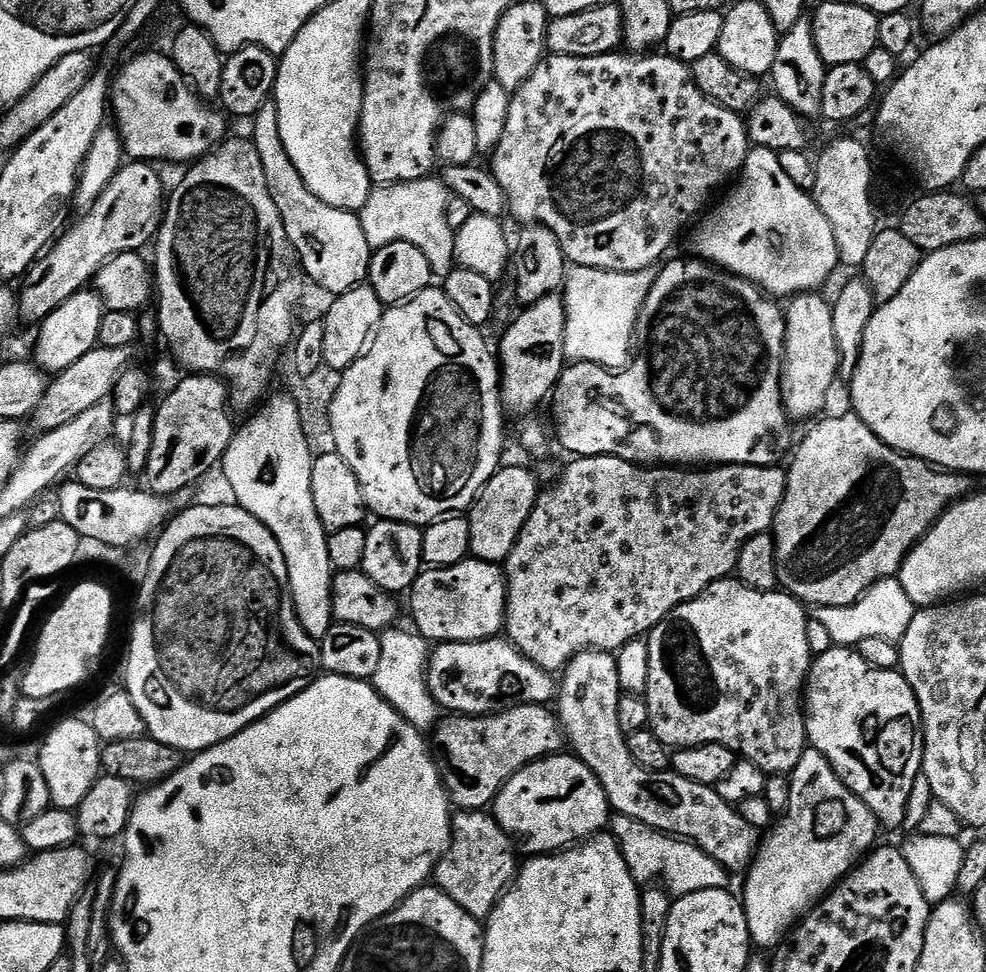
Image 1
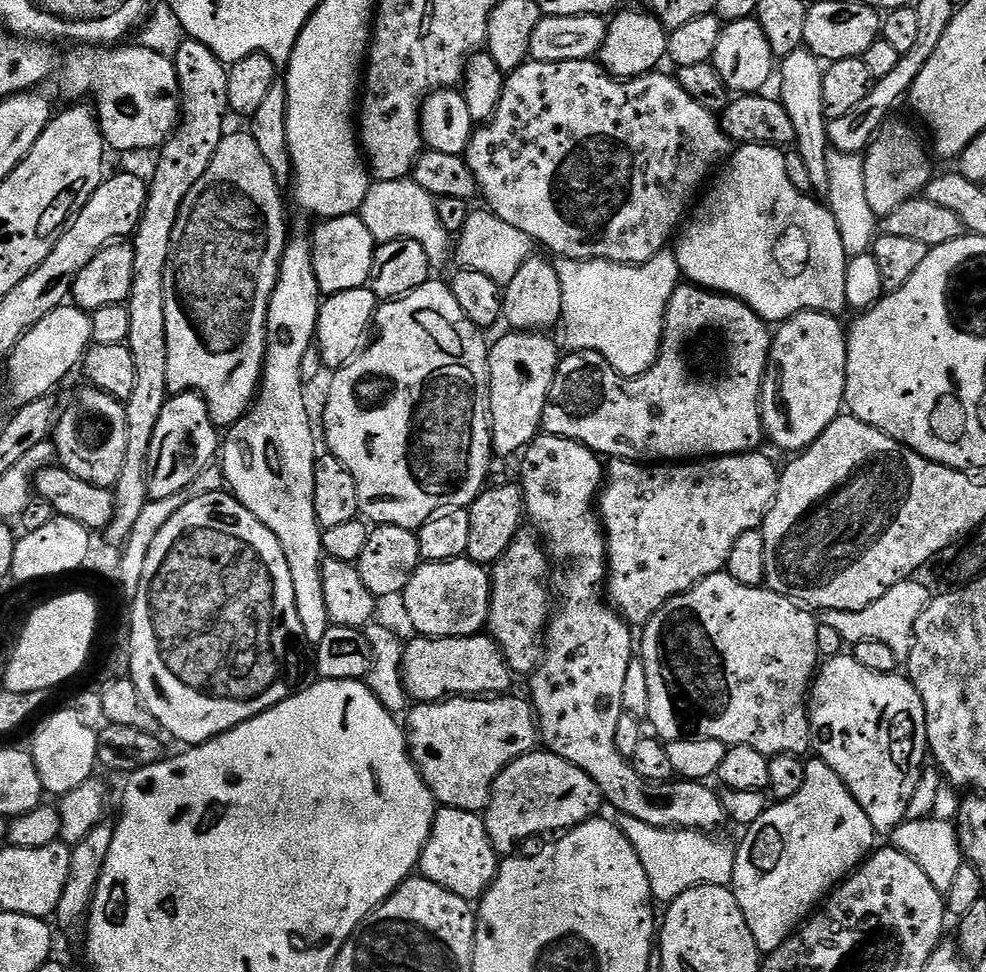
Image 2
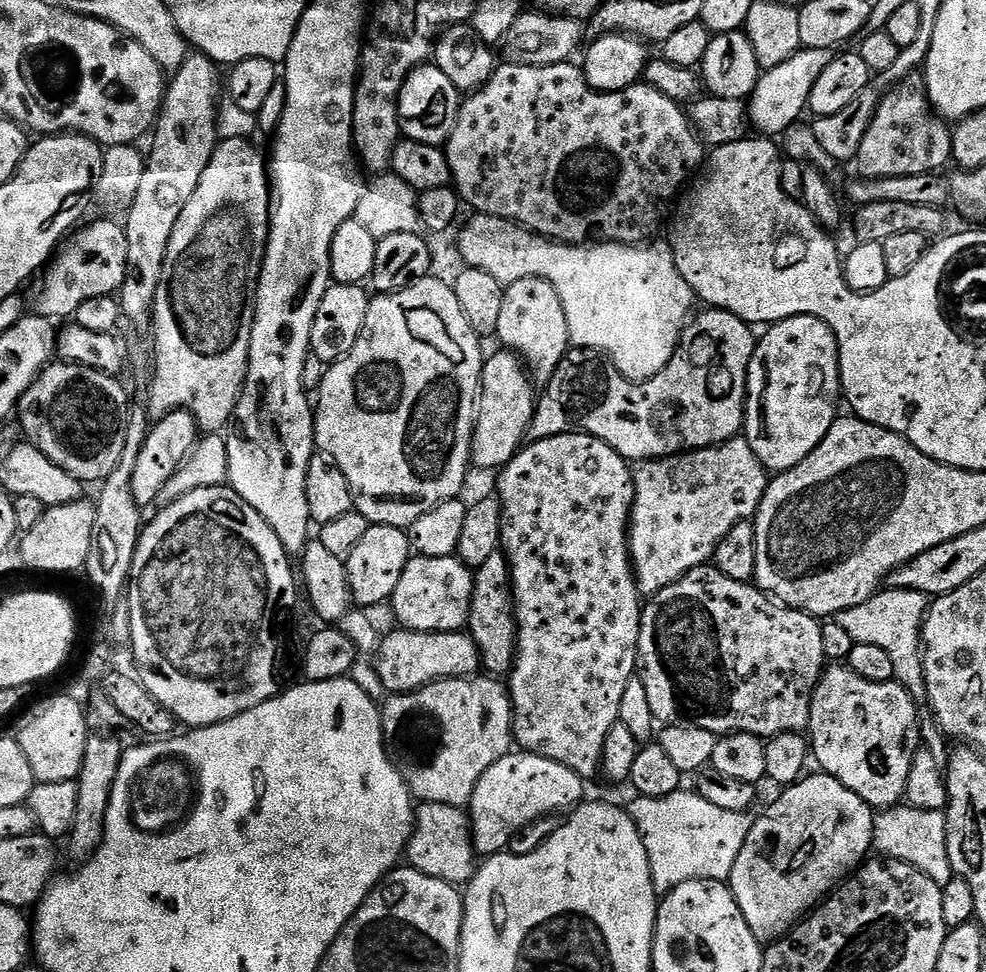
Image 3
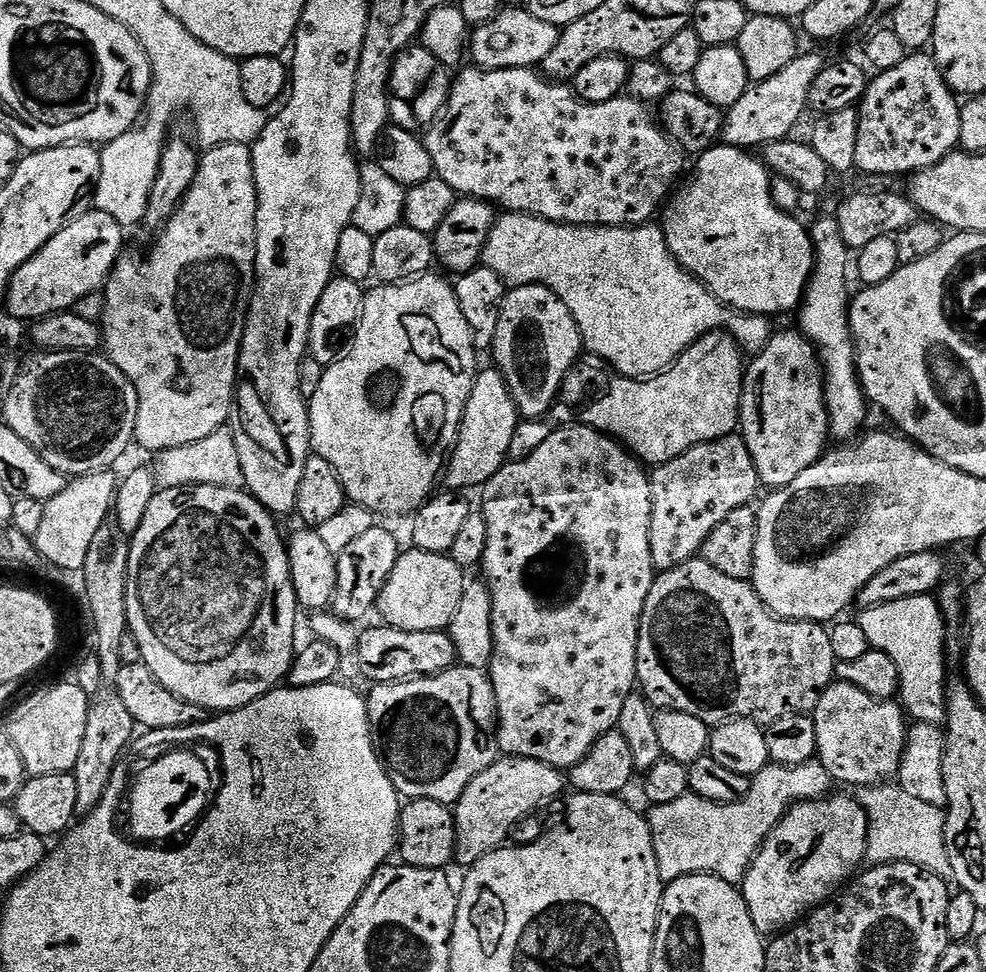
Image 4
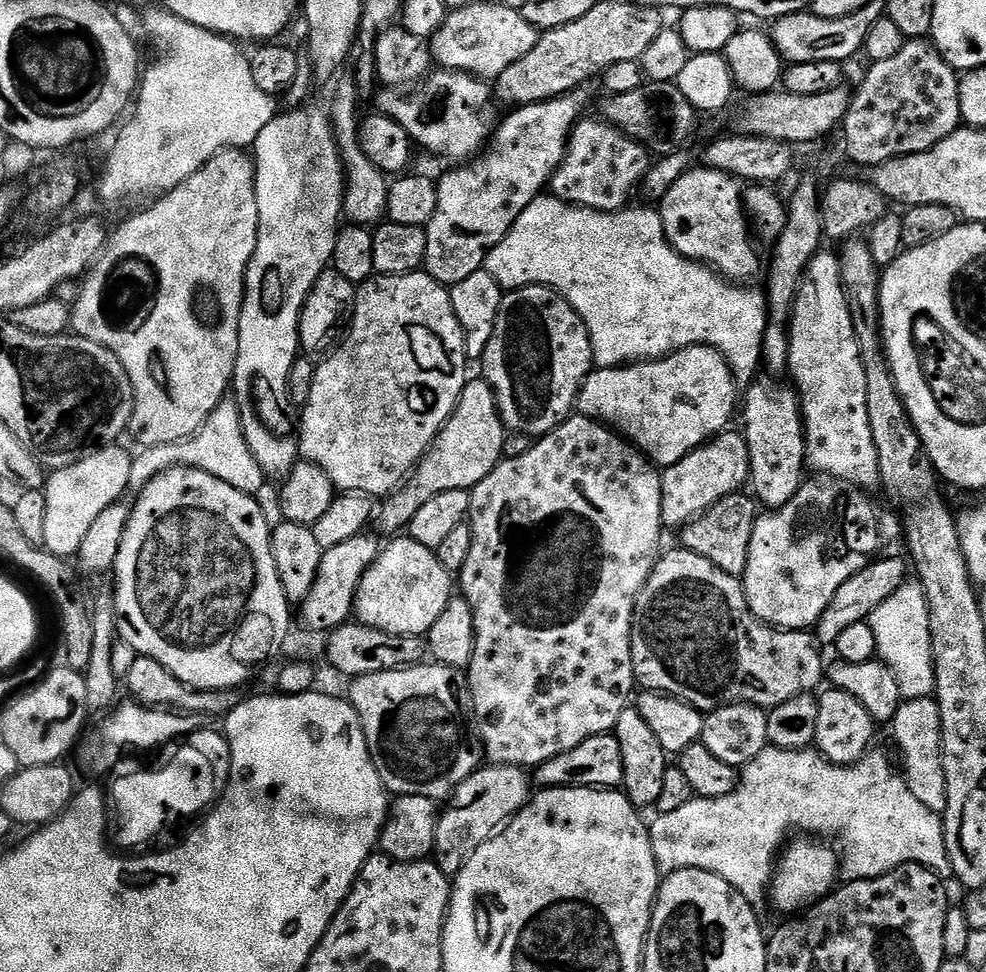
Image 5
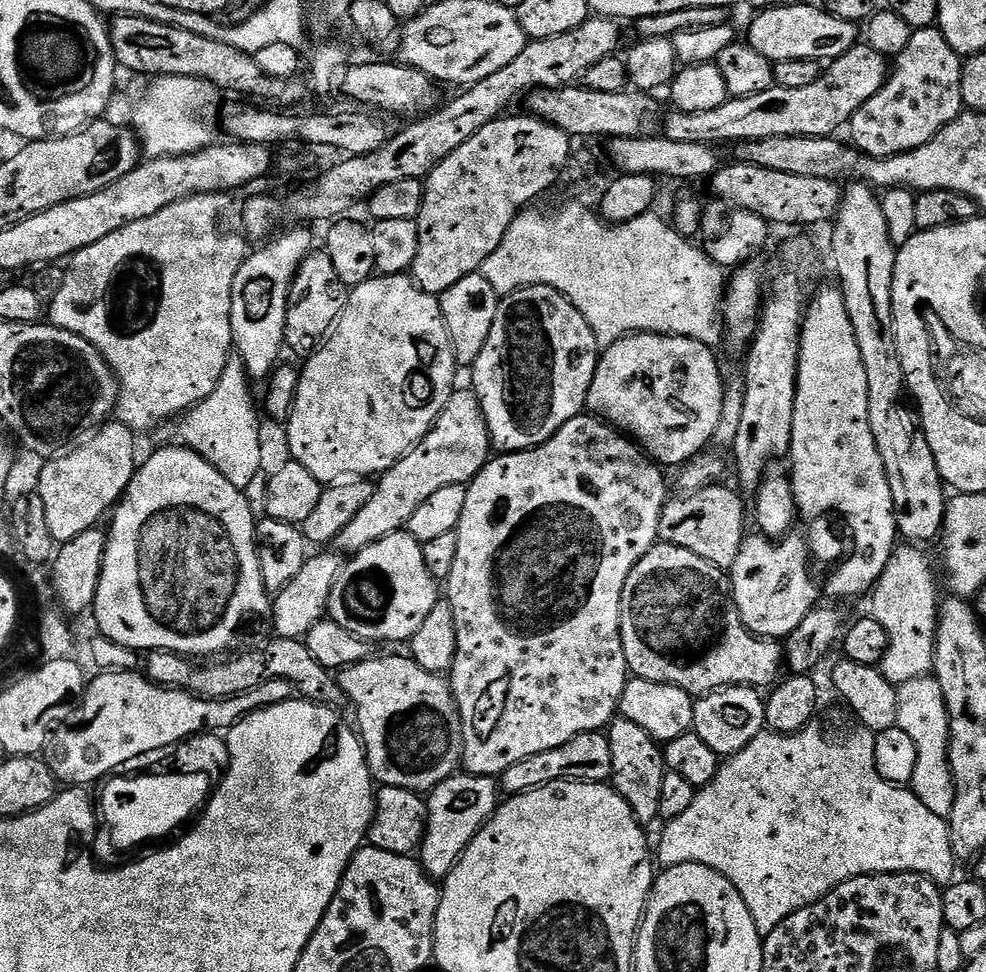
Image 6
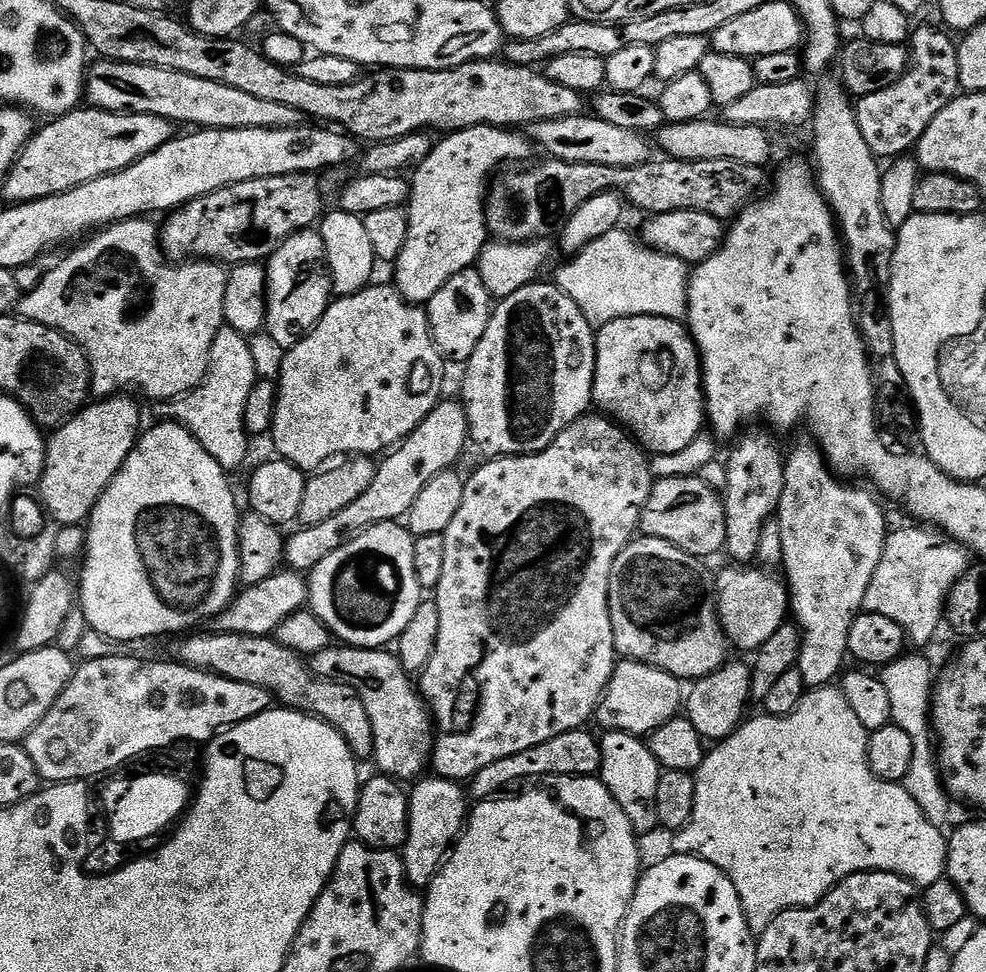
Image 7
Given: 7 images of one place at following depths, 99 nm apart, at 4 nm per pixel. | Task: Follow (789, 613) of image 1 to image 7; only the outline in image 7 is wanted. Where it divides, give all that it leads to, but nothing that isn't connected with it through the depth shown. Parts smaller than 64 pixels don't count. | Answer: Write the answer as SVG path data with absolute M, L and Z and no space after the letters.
M641 535L633 538L618 554L610 574L608 605L614 626L617 653L629 660L666 670L681 682L695 682L709 676L729 659L730 641L720 625L720 607L716 604L716 577L699 556L686 554L662 538Z

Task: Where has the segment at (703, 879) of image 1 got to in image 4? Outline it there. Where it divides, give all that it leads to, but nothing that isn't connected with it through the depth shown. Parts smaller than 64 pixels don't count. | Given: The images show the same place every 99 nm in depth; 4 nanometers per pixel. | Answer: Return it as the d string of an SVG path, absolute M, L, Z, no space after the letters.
M812 762L796 767L773 763L751 777L752 785L744 800L733 804L715 804L689 794L678 798L678 802L655 805L646 819L652 831L661 880L707 874L739 885L768 837L770 825L777 824L793 804L823 797L829 791L825 776L824 769Z

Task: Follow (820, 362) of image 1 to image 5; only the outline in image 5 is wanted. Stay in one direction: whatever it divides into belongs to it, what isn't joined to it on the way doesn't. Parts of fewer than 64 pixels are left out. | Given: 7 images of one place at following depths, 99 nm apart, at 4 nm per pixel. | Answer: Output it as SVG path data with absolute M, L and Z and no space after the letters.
M759 379L747 387L746 400L742 402L742 412L744 408L744 428L742 427L742 435L747 442L747 452L748 452L748 469L749 469L749 485L753 488L753 497L768 510L775 510L781 508L790 502L790 499L797 493L801 484L803 483L804 477L802 477L802 472L806 470L806 465L804 463L805 454L805 442L804 442L804 423L803 417L800 415L799 397L796 395L795 391L791 387L780 386L770 380Z

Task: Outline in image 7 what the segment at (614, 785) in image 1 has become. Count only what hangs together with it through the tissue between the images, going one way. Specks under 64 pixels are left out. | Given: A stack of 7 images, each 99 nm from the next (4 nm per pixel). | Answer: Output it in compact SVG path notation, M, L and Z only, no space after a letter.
M585 414L579 420L574 421L565 432L558 434L558 438L554 438L552 445L546 450L535 452L529 456L501 456L489 459L487 462L484 462L488 464L482 465L472 477L469 475L465 479L462 506L458 506L458 514L454 514L454 522L450 522L450 526L442 534L446 542L444 569L442 569L442 582L438 582L438 586L434 589L434 599L438 606L438 642L434 646L434 654L430 658L430 662L418 676L418 691L423 696L424 703L428 705L429 710L432 712L432 719L438 733L436 748L432 751L430 768L439 779L455 780L457 782L471 781L472 777L478 774L478 770L486 770L486 766L490 766L490 762L498 762L501 758L510 758L510 754L522 754L522 750L530 750L534 746L542 746L542 742L550 742L554 738L558 738L558 734L566 734L575 728L584 728L587 725L587 720L591 721L595 717L596 710L600 707L600 700L604 696L610 678L614 674L618 663L618 653L616 643L614 642L612 615L610 614L610 606L608 605L610 574L614 570L614 562L618 558L618 554L622 554L622 550L637 535L640 526L640 515L652 493L654 475L652 476L652 468L648 465L647 458L649 459L649 457L646 455L645 449L641 448L621 425L613 422L603 414L592 415Z

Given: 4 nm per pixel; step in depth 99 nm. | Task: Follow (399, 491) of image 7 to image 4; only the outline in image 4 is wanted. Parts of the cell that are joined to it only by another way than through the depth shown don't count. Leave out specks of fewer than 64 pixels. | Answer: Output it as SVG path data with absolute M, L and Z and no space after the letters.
M488 366L485 372L483 369L472 383L472 393L464 407L464 417L460 419L460 432L442 472L443 483L448 483L445 485L452 490L479 489L487 484L509 459L508 451L516 436L516 423L521 423L521 420L503 374L495 366Z

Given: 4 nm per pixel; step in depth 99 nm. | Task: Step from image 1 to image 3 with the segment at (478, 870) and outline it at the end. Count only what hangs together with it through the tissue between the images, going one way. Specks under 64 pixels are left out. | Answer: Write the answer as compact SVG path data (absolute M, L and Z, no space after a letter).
M421 803L414 812L412 836L408 839L406 860L422 874L438 878L447 884L467 885L476 875L478 853L472 846L472 836L468 813L464 808L445 804Z

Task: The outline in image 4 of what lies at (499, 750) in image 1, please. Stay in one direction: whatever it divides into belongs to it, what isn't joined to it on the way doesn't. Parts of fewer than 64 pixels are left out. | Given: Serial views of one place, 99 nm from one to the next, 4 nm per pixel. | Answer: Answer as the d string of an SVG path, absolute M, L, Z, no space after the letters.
M453 666L434 676L372 684L369 689L366 692L366 703L372 743L376 745L380 765L392 777L392 785L401 797L455 805L470 781L498 759L498 745L494 739L498 727L496 699L485 669Z

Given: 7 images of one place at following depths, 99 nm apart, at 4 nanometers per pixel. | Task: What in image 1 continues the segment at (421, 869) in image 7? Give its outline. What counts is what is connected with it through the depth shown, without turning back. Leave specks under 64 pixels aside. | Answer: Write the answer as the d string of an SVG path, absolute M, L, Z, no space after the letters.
M557 754L536 760L510 777L496 796L494 815L517 849L533 857L558 852L601 835L614 813L594 770L575 754Z

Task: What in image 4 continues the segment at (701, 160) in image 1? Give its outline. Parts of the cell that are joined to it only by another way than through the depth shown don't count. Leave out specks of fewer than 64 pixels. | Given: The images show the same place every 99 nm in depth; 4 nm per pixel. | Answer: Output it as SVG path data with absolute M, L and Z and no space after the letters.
M461 67L459 69L461 72L457 76L455 73L448 89L448 101L444 106L444 111L431 124L427 125L425 132L428 133L423 133L422 136L426 150L432 159L433 173L439 176L442 182L449 184L461 197L483 200L497 209L504 208L500 210L505 213L527 212L530 216L540 216L544 220L553 220L556 224L590 224L601 228L623 228L646 224L655 217L652 215L656 211L658 211L657 213L661 211L662 205L669 199L674 185L681 179L680 171L684 168L686 156L677 145L669 140L664 131L657 127L653 121L653 125L648 121L648 110L650 108L647 103L633 99L627 94L621 94L612 100L591 104L588 100L580 99L567 83L557 82L536 71L533 67L467 67Z

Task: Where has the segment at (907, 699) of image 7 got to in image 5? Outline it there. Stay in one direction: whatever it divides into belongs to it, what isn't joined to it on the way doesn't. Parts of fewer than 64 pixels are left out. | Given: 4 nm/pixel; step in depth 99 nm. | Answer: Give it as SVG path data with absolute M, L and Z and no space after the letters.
M935 699L927 700L904 700L898 706L890 725L892 736L896 739L896 744L900 747L900 756L904 759L904 769L902 775L910 794L935 812L944 813L948 805L948 795L946 794L946 778L944 777L944 759L940 751L942 750L942 718L940 717L940 707Z

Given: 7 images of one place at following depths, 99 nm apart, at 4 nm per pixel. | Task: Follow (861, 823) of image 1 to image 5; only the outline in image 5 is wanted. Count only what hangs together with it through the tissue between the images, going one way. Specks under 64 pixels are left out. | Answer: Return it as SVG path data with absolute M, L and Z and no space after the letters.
M800 834L797 837L797 840L789 839L779 853L770 885L770 901L772 900L773 906L780 912L792 912L788 914L799 914L823 900L833 891L840 872L840 856L837 849L835 852L828 845L831 843L808 834Z

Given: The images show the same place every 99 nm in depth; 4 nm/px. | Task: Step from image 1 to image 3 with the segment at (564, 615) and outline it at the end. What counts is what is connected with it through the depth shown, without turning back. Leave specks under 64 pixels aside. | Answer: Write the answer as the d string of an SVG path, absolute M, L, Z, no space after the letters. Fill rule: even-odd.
M744 438L727 440L721 444L715 444L709 448L693 448L690 452L679 452L676 456L664 456L660 460L641 460L632 468L632 481L634 482L634 502L632 503L632 515L628 521L628 552L632 556L632 571L636 573L636 585L641 597L651 598L657 596L662 589L678 582L678 578L685 576L690 570L703 568L716 555L716 548L734 530L734 526L741 522L748 522L755 517L768 488L769 473L754 454ZM503 551L490 554L482 566L474 569L466 631L480 651L483 671L492 678L507 677L516 658L516 617L512 603L512 576L508 572L508 559Z

